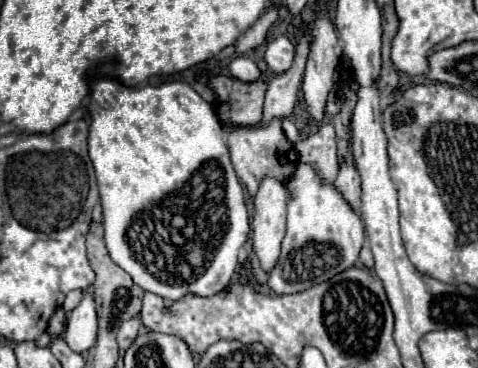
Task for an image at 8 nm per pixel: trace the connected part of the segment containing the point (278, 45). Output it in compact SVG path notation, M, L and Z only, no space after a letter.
M284 35L274 39L274 41L270 41L264 59L266 59L268 67L274 73L288 71L292 67L292 61L294 61L294 43Z

